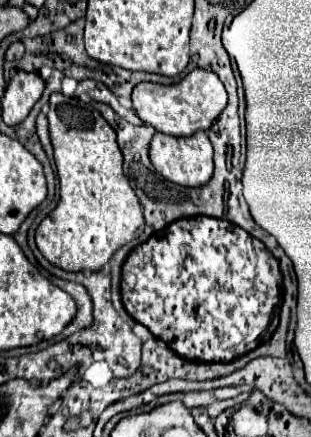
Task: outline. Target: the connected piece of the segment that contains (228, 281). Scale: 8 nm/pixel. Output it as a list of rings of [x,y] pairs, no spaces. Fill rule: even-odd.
[[[194,216],[172,222],[160,234],[130,252],[122,266],[122,304],[128,314],[144,324],[170,350],[198,362],[232,362],[258,348],[278,326],[282,306],[282,274],[278,260],[266,246],[240,226],[210,216]]]

